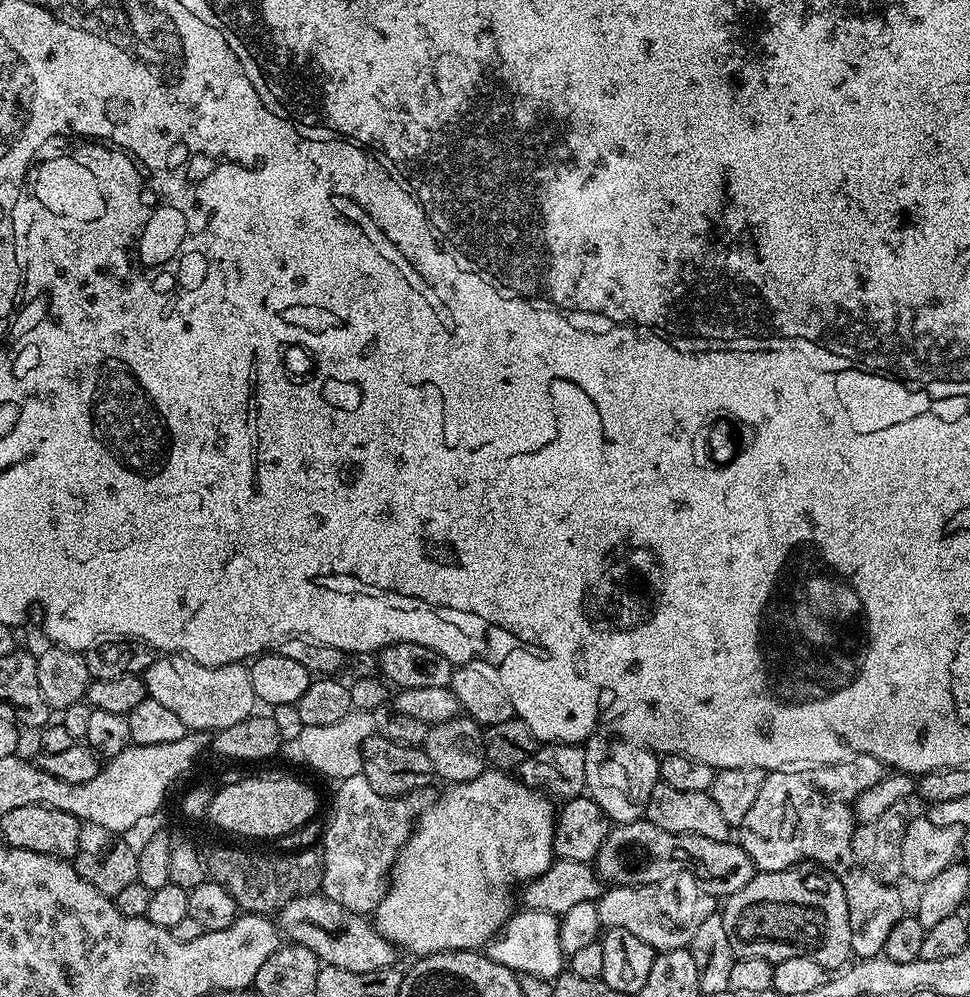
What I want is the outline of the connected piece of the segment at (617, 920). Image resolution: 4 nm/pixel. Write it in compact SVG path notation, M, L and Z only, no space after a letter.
M687 870L662 878L653 884L612 886L595 901L598 918L605 929L630 930L657 953L675 948L688 948L698 926L717 911L718 900Z

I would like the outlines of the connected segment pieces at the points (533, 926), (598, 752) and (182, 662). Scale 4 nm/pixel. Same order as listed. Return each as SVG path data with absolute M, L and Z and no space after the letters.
M517 911L488 941L486 955L517 974L538 974L538 978L553 981L566 968L566 954L560 941L560 916L543 911L521 911Z
M596 734L587 741L584 748L586 758L586 782L584 787L587 795L592 797L598 806L608 815L609 821L616 824L629 824L635 820L645 819L650 802L650 790L660 783L660 762L657 753L633 742L628 738L616 738L620 740L607 740L606 737Z
M164 654L156 659L142 674L144 685L148 688L148 696L153 700L162 702L178 718L182 718L185 729L205 734L215 734L222 731L226 726L238 726L248 716L257 711L258 701L254 694L254 686L250 682L248 668L243 663L227 664L211 668L202 666L198 662L188 659L179 654Z

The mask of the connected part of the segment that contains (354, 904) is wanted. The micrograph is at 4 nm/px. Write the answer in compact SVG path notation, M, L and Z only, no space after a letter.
M363 774L351 776L339 781L336 797L332 800L332 813L328 816L328 829L324 832L324 886L323 895L330 897L344 908L361 914L375 913L380 897L386 891L386 879L389 877L392 863L402 843L400 836L400 812L392 808L393 801L389 797L378 794L370 782L366 782Z

